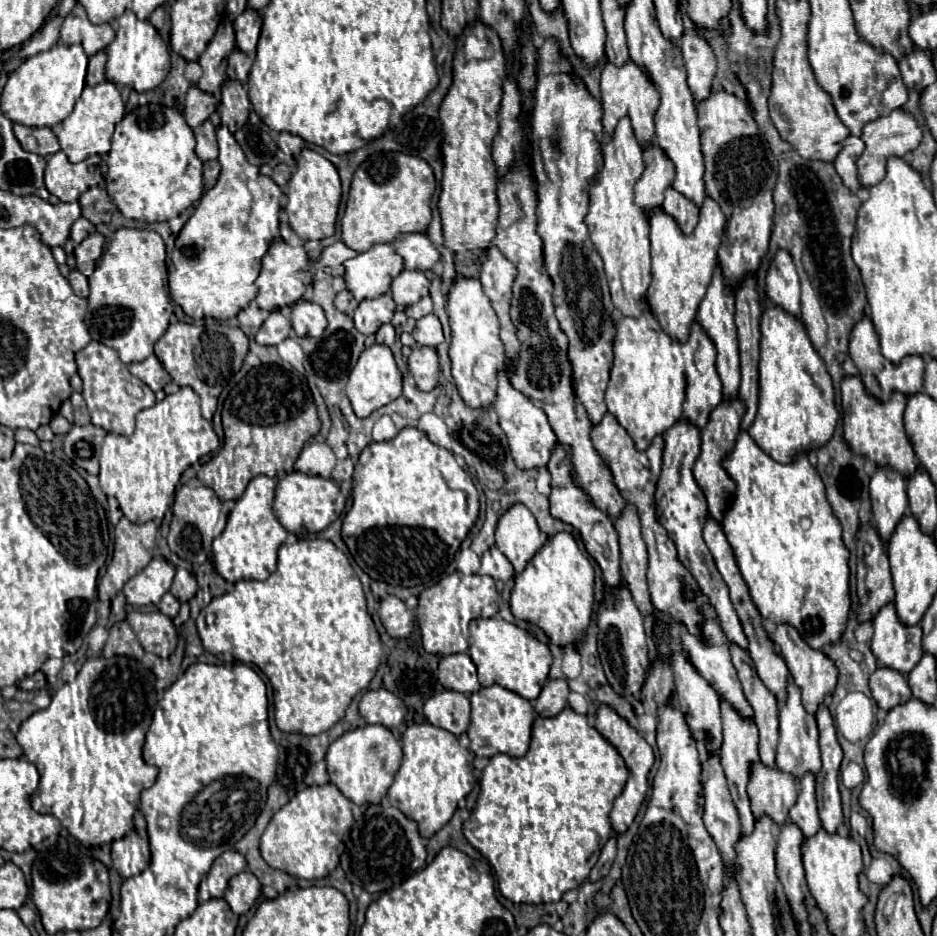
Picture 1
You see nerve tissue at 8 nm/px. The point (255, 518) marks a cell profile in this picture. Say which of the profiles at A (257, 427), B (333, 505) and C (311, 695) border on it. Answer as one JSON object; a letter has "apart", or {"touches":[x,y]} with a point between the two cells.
{"A":{"touches":[252,479]},"B":{"touches":[274,511]},"C":{"touches":[269,574]}}

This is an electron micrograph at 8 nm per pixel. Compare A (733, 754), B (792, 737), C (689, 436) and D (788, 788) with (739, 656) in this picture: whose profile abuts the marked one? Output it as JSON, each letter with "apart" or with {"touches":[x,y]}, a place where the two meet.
{"A":{"touches":[758,738]},"B":{"touches":[778,736]},"C":{"touches":[738,645]},"D":{"touches":[766,764]}}

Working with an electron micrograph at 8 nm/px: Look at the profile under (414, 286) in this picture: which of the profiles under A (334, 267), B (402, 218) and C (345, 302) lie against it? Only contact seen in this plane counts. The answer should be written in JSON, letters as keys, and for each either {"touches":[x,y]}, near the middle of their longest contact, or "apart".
{"A":"apart","B":"apart","C":"apart"}

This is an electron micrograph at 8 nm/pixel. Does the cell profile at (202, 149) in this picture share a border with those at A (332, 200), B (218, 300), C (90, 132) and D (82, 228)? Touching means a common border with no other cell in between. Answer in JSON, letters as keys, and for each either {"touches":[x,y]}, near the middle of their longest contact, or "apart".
{"A":"apart","B":{"touches":[216,142]},"C":"apart","D":"apart"}

